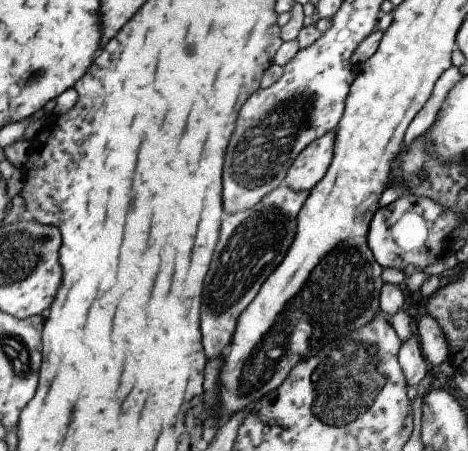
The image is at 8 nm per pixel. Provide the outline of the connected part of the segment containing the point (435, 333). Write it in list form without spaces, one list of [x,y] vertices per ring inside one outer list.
[[[423,315],[417,318],[414,329],[427,362],[432,368],[441,368],[442,362],[448,359],[448,344],[438,322],[432,316]]]

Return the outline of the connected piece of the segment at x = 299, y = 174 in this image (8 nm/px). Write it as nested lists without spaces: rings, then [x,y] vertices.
[[[334,131],[308,144],[294,159],[283,183],[294,192],[309,192],[326,174],[332,162]]]

